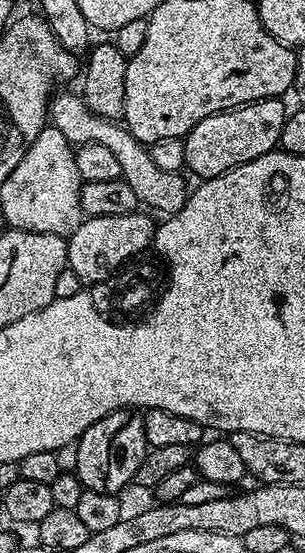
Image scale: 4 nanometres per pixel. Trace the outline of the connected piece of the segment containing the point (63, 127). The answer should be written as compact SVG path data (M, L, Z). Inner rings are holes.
M58 92L51 101L51 123L59 131L63 131L70 145L76 147L87 143L103 143L103 147L108 147L115 155L115 159L119 159L122 178L131 187L131 191L135 191L138 202L146 210L154 214L168 215L178 213L184 207L191 189L190 186L185 186L181 173L162 171L155 164L155 159L151 159L148 148L142 142L136 141L124 124L108 121L107 118L92 113L84 97L76 92L60 93Z

